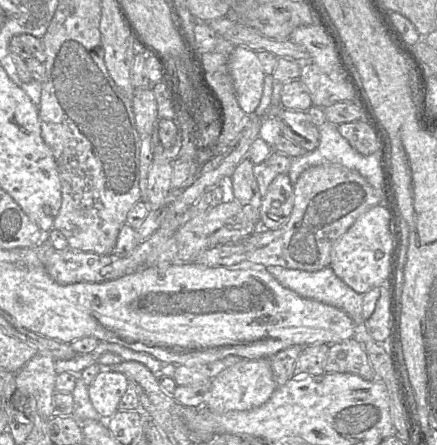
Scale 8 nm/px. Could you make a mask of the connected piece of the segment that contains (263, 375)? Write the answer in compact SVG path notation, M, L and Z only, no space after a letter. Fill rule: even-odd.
M269 358L241 359L212 379L202 406L213 413L250 410L267 402L276 389Z

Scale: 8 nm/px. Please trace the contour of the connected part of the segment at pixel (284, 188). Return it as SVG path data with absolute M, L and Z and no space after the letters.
M279 174L270 184L259 208L259 227L279 229L287 223L293 209L294 184L288 174Z

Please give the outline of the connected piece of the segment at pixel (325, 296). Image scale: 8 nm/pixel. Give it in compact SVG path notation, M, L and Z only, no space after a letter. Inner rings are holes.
M268 266L267 271L296 294L334 306L348 314L361 328L363 294L345 284L330 267L317 271Z

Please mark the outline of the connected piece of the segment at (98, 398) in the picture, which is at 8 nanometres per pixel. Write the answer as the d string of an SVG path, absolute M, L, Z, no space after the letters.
M101 371L89 385L88 392L92 406L101 420L107 420L118 411L119 402L130 382L118 372Z

